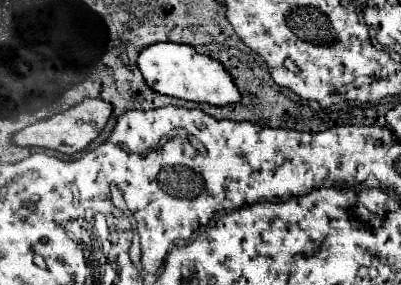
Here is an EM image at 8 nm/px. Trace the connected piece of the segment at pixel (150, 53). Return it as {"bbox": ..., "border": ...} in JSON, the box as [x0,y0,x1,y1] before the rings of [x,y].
{"bbox":[138,41,242,107],"border":[[[170,41],[154,43],[140,53],[138,69],[142,71],[148,87],[162,95],[170,95],[170,97],[178,97],[184,101],[194,101],[194,103],[220,105],[220,107],[242,101],[242,95],[232,75],[224,69],[224,65],[208,55],[196,53],[192,45],[178,45]]]}

